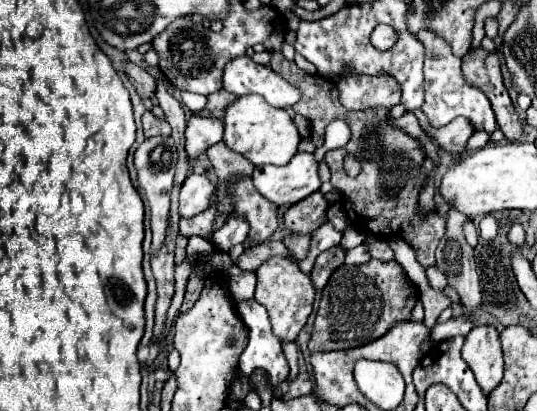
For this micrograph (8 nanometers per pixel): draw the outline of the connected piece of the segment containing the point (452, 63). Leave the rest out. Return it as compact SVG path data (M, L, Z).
M421 32L419 40L427 48L427 58L425 58L425 66L423 66L423 72L425 72L425 84L423 84L423 88L425 88L425 102L423 102L421 108L427 114L431 126L433 128L445 126L453 118L463 116L463 118L467 118L473 124L473 128L477 132L485 130L491 136L493 130L497 128L495 114L491 110L491 104L489 104L487 96L481 90L475 90L473 86L467 86L467 82L463 80L461 58L455 58L451 54L451 48L447 48L443 44L443 38L439 38L439 36L431 34L431 32Z

